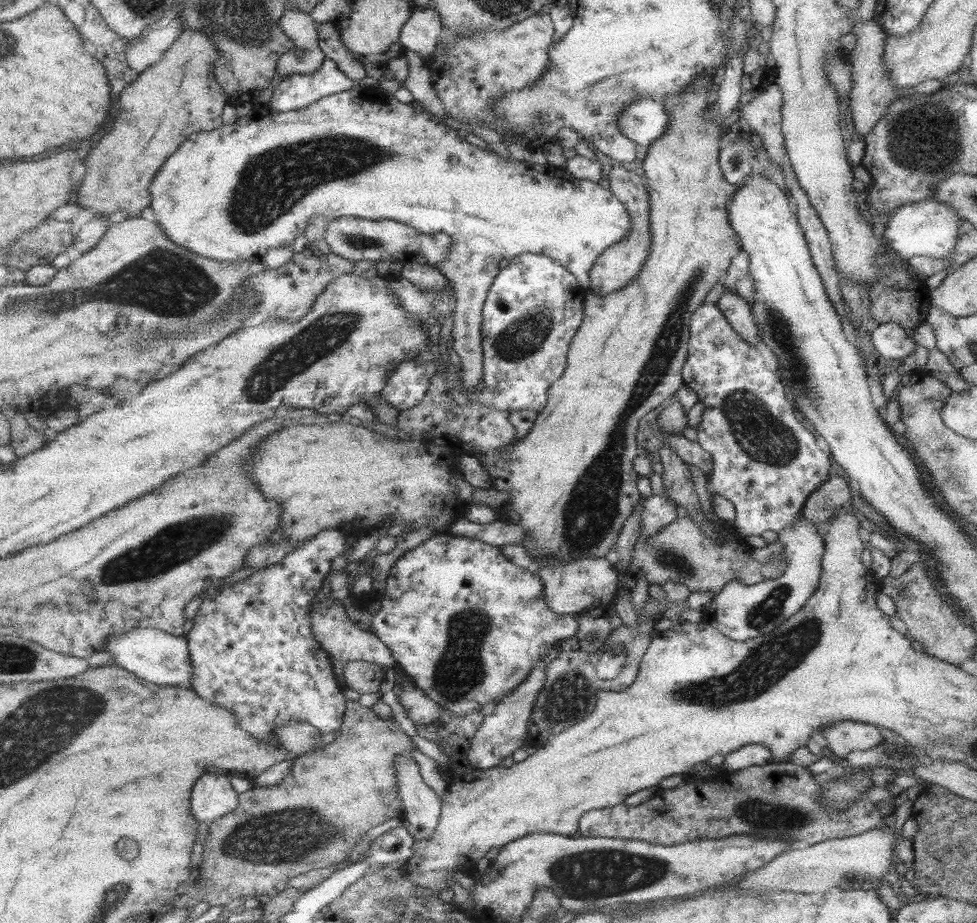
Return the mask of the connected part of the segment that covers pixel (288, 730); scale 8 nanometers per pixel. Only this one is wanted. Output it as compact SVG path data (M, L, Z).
M290 720L277 728L276 733L282 745L297 757L317 751L323 735L316 726L302 720Z

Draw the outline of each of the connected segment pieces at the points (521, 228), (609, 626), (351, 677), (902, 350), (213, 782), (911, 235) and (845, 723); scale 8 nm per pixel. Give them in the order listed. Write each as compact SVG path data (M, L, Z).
M359 86L342 93L323 97L306 109L281 112L276 108L265 106L265 116L257 116L255 112L251 111L248 115L237 118L237 121L232 125L223 125L215 130L191 134L181 145L181 148L166 162L167 166L163 166L157 173L150 190L151 208L153 208L155 221L162 226L172 241L179 242L181 247L187 246L195 254L203 254L205 258L215 258L221 262L261 261L269 248L292 246L297 236L304 234L306 226L315 215L323 215L333 219L342 216L356 216L375 221L379 219L395 220L412 226L429 236L437 233L447 233L452 236L454 240L453 253L438 268L450 280L456 294L451 334L453 336L453 348L461 360L457 388L465 390L468 397L479 391L479 386L483 384L484 380L482 314L490 288L501 270L499 260L505 258L510 261L523 253L544 254L562 262L567 270L570 270L571 274L578 278L581 286L589 289L592 285L590 274L596 261L599 260L604 250L623 240L630 233L630 226L632 225L627 207L617 199L616 194L613 194L611 189L605 189L601 184L591 179L575 178L575 175L572 175L569 170L559 166L549 166L548 164L533 166L526 161L518 161L514 158L513 161L509 161L509 159L499 157L495 152L474 146L467 140L460 138L455 123L445 121L427 109L417 110L412 104L401 102L391 93L369 86Z
M605 608L587 610L578 620L580 624L576 637L580 640L580 648L587 652L602 651L608 638L616 628L622 626L619 616L607 616Z
M346 661L345 680L346 686L363 694L380 692L381 684L385 680L383 667L374 662Z
M887 321L885 324L878 325L870 333L870 341L880 357L895 362L916 352L909 332L895 322Z
M205 773L194 783L189 811L199 822L215 822L222 816L229 815L235 809L242 809L241 794L235 792L231 782L222 775Z
M931 199L907 203L889 216L882 238L889 248L907 261L914 256L947 258L958 239L959 219L959 215L945 203Z
M840 720L824 726L820 733L833 754L846 757L852 750L867 750L883 742L875 725L855 720Z

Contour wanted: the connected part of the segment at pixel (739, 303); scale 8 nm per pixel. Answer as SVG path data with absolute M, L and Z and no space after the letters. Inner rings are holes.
M724 285L721 297L715 302L716 307L727 319L730 327L753 347L756 342L760 342L760 338L750 311L751 306L731 289L732 285Z

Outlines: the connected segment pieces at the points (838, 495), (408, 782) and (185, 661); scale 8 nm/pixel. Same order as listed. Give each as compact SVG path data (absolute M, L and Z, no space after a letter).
M831 476L807 496L800 512L808 521L818 526L821 522L827 522L845 502L850 502L847 483L839 476Z
M398 756L398 787L406 804L407 830L416 840L431 838L440 823L442 800L421 778L419 764L408 756Z
M144 628L115 633L107 639L109 642L106 642L104 650L114 658L115 664L135 673L137 677L147 678L158 685L191 686L193 661L185 636L177 637L164 630Z

